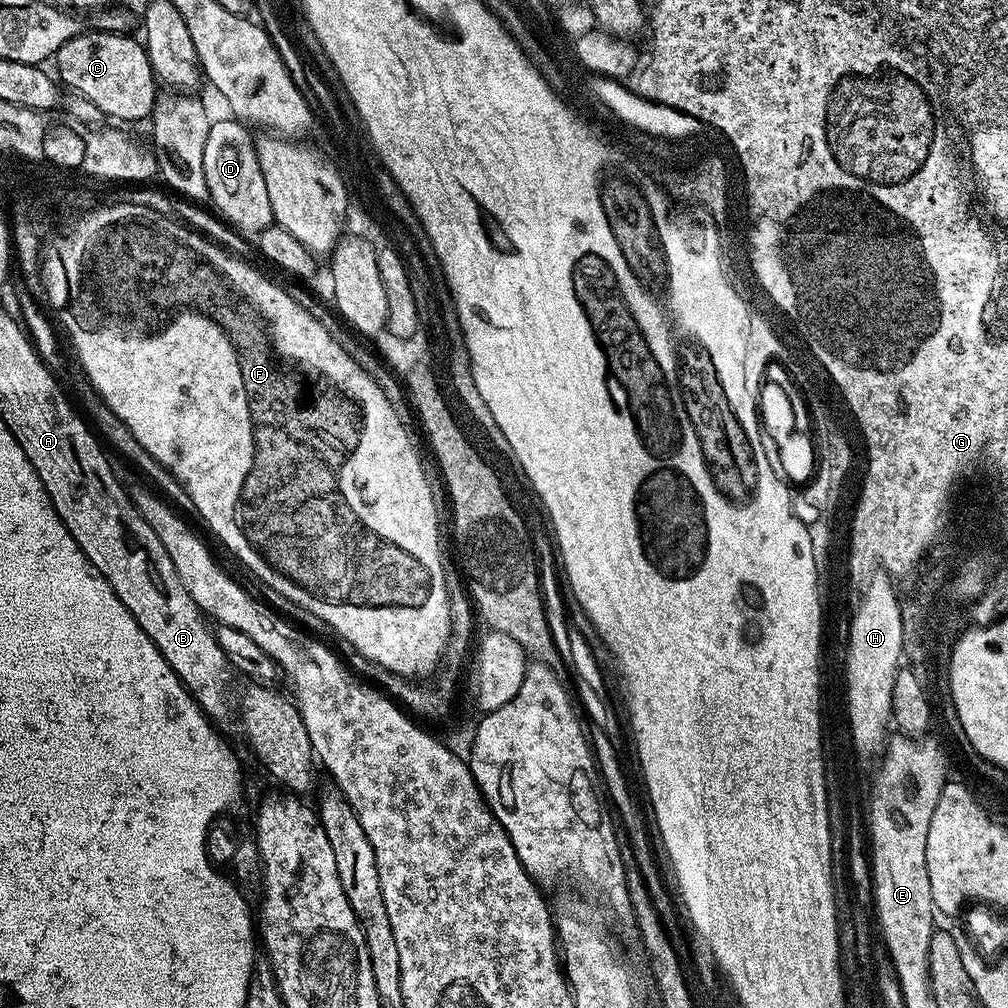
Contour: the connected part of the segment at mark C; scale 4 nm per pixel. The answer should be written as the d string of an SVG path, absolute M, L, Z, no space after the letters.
M85 30L56 51L55 64L59 83L98 106L105 117L144 121L151 117L158 95L158 81L152 72L148 52L132 34Z

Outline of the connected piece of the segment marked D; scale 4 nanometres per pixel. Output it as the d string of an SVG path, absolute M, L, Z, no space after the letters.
M235 118L227 119L213 119L210 134L206 134L206 186L212 195L211 203L216 204L215 211L227 223L229 220L234 227L255 234L273 223L270 194L266 194L266 178L262 178L253 137L248 137L249 129Z

